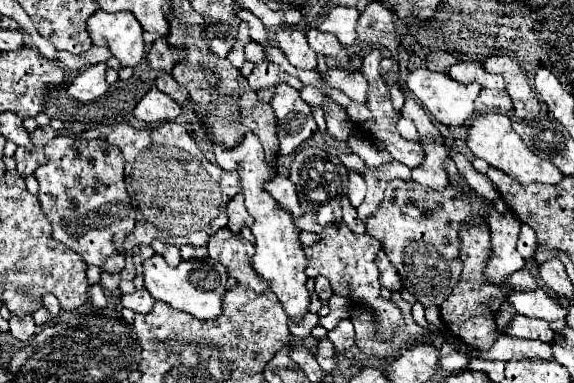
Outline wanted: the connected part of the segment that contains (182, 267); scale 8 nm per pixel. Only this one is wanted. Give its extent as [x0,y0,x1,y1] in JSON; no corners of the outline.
[143,255,227,319]

